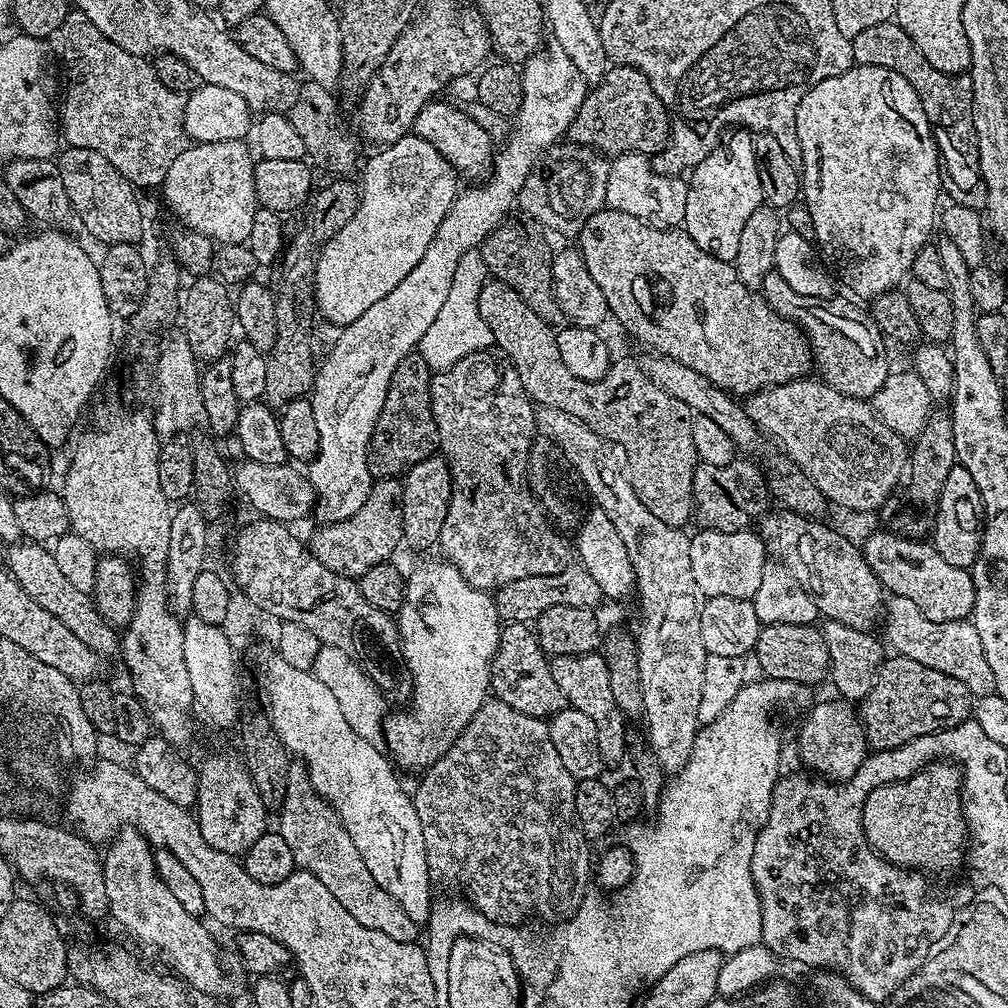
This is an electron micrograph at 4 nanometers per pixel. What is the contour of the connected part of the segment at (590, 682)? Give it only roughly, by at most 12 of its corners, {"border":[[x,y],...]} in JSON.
{"border":[[599,651],[551,657],[571,707],[590,714],[605,761],[624,756],[624,712]]}

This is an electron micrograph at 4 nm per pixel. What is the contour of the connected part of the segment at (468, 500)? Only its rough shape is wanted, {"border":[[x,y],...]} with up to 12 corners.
{"border":[[476,352],[432,378],[443,555],[472,588],[562,574],[528,482],[536,408]]}

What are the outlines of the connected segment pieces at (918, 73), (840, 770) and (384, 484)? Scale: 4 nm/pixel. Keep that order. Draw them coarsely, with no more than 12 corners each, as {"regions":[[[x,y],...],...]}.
{"regions":[[[892,20],[859,31],[853,65],[914,86],[953,204],[987,209],[971,75],[934,70]],[[843,698],[809,710],[800,760],[839,782],[857,772],[870,745]],[[377,479],[358,514],[321,523],[318,562],[353,578],[404,540],[404,486]]]}

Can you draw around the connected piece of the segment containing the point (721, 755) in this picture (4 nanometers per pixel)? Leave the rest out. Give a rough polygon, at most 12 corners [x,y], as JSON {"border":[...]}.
{"border":[[749,679],[696,733],[616,892],[660,956],[762,941],[752,873],[780,769]]}

